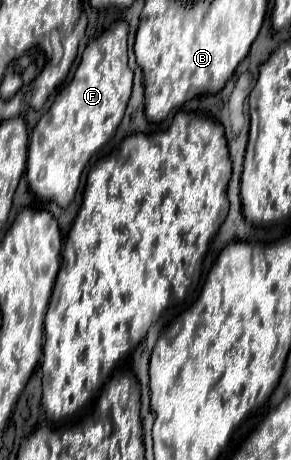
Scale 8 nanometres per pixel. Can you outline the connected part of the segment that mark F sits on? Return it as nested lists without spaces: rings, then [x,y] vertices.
[[[117,20],[97,36],[85,50],[69,86],[57,94],[49,112],[37,122],[27,156],[27,182],[35,196],[67,208],[79,188],[85,164],[119,126],[133,88],[133,72],[127,66],[127,34],[129,24]]]

